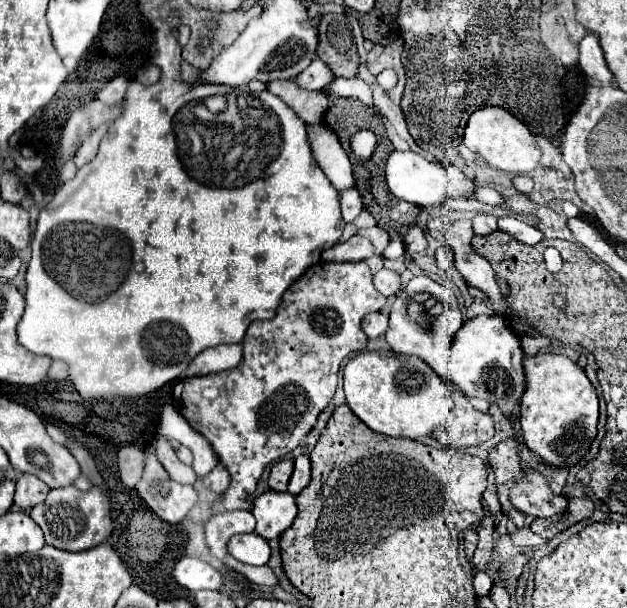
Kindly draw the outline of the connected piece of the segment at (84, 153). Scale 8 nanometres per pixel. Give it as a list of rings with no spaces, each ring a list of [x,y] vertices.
[[[105,125],[103,127],[97,127],[95,131],[93,131],[93,135],[83,143],[83,147],[79,149],[79,153],[77,153],[77,157],[75,157],[75,163],[77,163],[77,167],[81,167],[81,165],[85,165],[85,163],[89,163],[95,155],[97,155],[97,145],[99,145],[99,139],[103,137],[103,133],[105,133]]]

